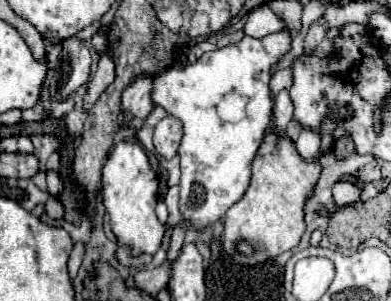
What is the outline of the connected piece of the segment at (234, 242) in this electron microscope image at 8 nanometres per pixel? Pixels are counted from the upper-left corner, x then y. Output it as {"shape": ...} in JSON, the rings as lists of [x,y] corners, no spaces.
{"shape":[[[333,115],[323,119],[321,147],[313,161],[305,161],[287,135],[277,135],[273,129],[265,133],[265,139],[253,159],[251,185],[245,195],[227,209],[223,217],[223,249],[233,261],[239,265],[257,265],[299,245],[299,239],[305,231],[303,205],[319,179],[319,159],[333,151],[333,131],[337,123],[337,117]]]}

